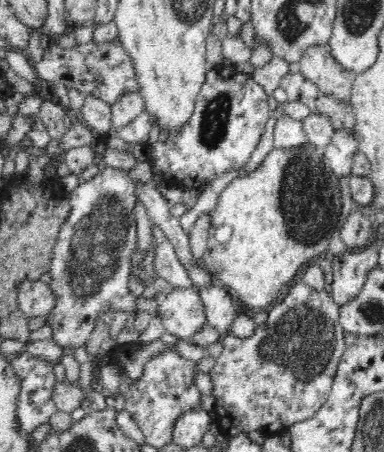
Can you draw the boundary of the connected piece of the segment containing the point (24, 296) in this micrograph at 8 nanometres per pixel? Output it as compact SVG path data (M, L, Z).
M24 281L17 290L17 309L26 317L44 317L54 307L56 297L42 281Z

